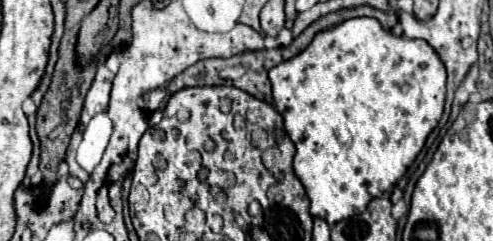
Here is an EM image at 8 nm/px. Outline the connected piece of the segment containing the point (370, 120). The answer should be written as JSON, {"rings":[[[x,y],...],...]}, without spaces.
{"rings":[[[349,18],[343,20],[323,32],[317,32],[311,40],[311,44],[301,50],[295,58],[289,58],[285,62],[281,62],[279,66],[273,66],[269,72],[269,80],[271,80],[271,88],[273,88],[273,104],[275,110],[283,116],[283,124],[285,130],[289,134],[289,138],[293,140],[297,154],[293,160],[293,168],[297,178],[301,180],[301,184],[305,186],[305,192],[311,200],[311,214],[317,218],[327,220],[329,224],[335,224],[343,218],[351,218],[353,214],[361,214],[367,204],[371,202],[371,198],[383,196],[389,190],[393,190],[393,184],[405,174],[405,170],[411,166],[411,162],[415,160],[415,156],[421,152],[427,136],[431,134],[431,130],[439,124],[439,118],[443,114],[443,102],[445,102],[445,80],[447,80],[447,72],[445,66],[441,62],[441,58],[435,54],[433,46],[419,40],[419,38],[405,38],[405,36],[393,36],[389,30],[385,30],[379,20],[375,18]]]}

